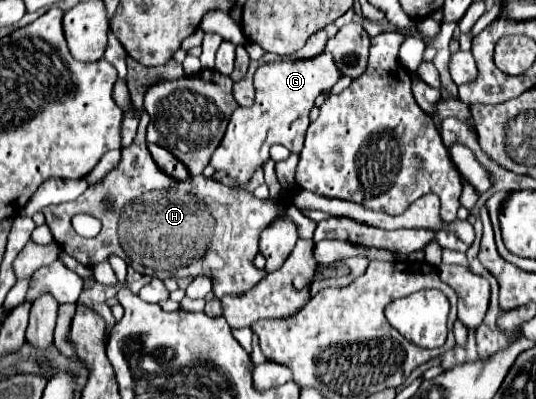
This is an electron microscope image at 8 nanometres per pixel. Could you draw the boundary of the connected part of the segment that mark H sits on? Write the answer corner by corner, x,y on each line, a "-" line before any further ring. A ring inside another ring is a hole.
142,111
134,143
130,147
122,149
120,165
112,173
108,173
108,177
102,183
90,185
76,201
60,203
60,205
48,205
48,207
42,209
42,213
46,215
46,223
50,227
50,233
54,235
56,243
60,247
64,247
64,251
68,247
68,255
72,255
78,263
94,267
102,261
108,261
110,255
118,255
128,265
138,263
138,265
144,265
144,267
150,267
150,269
168,271
168,269
186,267
194,259
200,259
202,261
202,273
212,279
214,295
218,299
222,299
228,293
240,295
240,293
252,289
260,279
266,277
266,271
256,269
252,261
258,253
258,237
260,237
262,229
266,229
278,215
282,215
286,211
286,215
298,227
298,237
300,239
312,239
316,223
312,219
308,219
306,215
302,215
294,205
284,207
280,201
274,201
274,199
262,201
262,199
256,199
252,193
246,193
244,189
226,187
226,185
222,185
214,179
208,179
204,175
194,175
186,181
178,181
178,179
166,175
160,167
156,167
156,163
154,163
154,159
152,159
152,155
146,147
148,121
150,121
150,115
146,111
-
76,213
94,215
96,219
100,219
102,221
100,235
94,237
94,239
80,237
72,229
72,223
70,223

